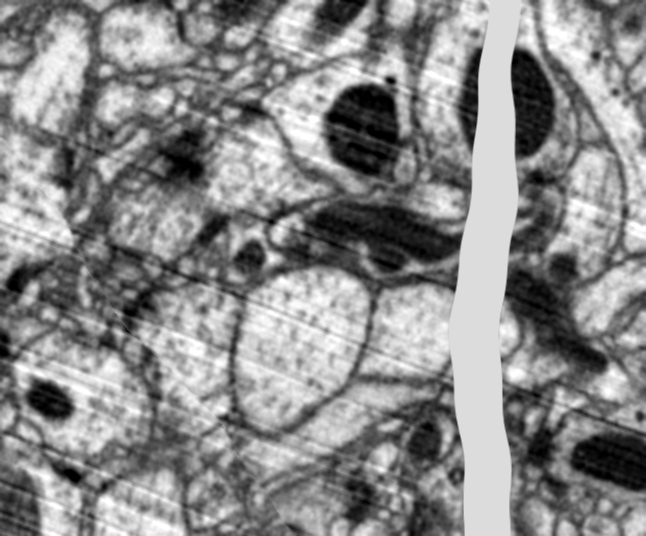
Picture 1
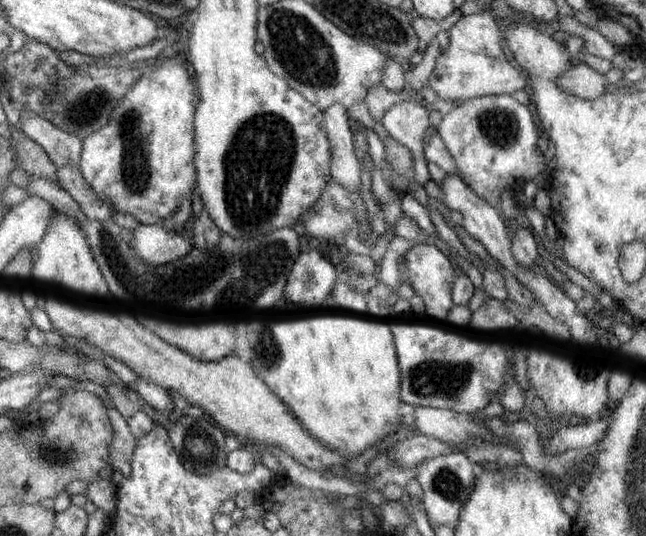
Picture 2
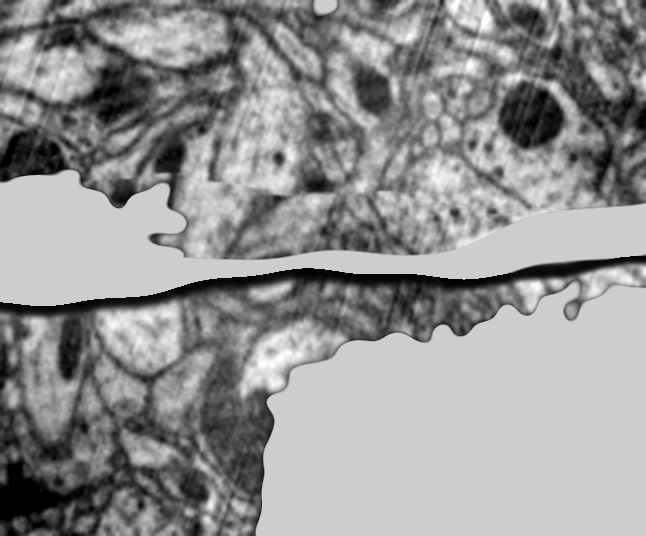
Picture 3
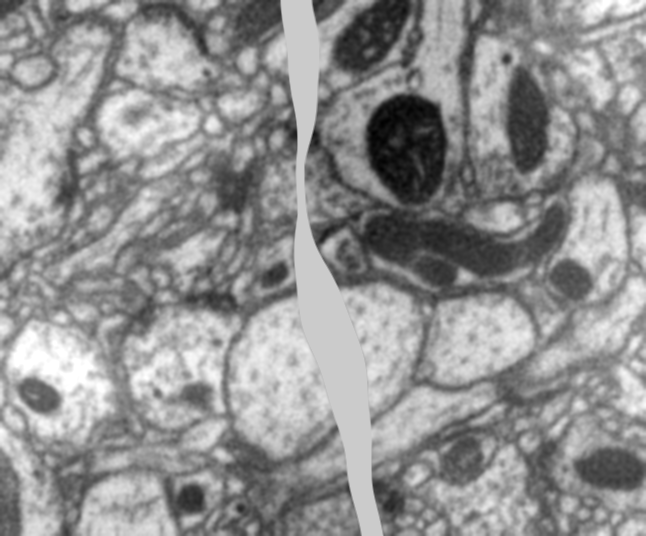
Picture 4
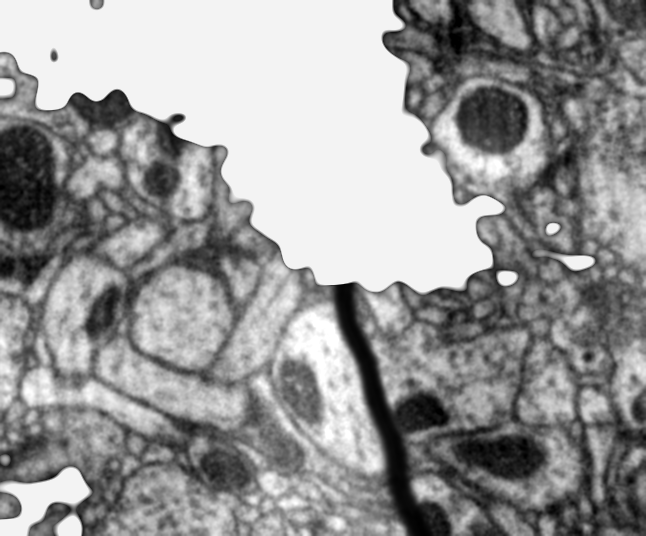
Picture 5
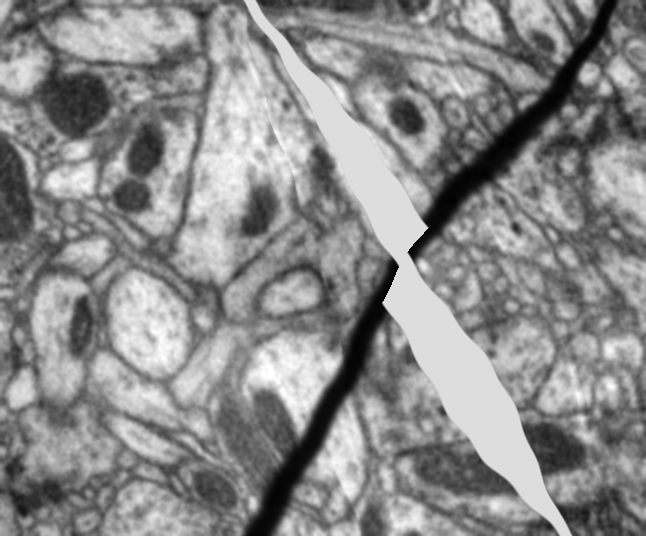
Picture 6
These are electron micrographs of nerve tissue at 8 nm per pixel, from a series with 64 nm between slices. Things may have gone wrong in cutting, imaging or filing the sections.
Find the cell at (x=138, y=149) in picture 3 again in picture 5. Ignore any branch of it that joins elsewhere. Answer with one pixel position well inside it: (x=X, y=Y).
(x=105, y=173)

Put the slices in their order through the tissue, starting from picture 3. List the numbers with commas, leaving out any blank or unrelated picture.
3, 6, 5, 2, 4, 1

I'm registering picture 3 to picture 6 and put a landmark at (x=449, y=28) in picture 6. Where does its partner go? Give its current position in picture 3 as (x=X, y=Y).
(x=429, y=11)

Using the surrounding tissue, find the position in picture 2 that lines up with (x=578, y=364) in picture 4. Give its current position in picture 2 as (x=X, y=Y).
(x=94, y=338)

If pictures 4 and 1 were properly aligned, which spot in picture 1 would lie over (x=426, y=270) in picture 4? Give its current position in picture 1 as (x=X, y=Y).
(x=371, y=258)

